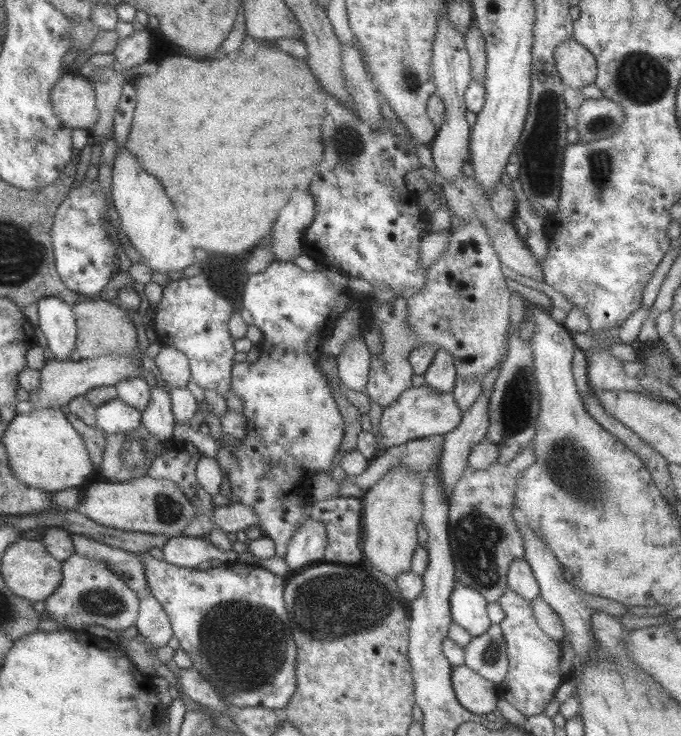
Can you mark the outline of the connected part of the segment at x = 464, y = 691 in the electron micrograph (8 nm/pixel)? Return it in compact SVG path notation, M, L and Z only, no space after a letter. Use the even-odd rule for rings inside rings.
M468 666L451 668L451 684L455 698L465 710L477 715L495 710L498 700L496 685L481 678Z

